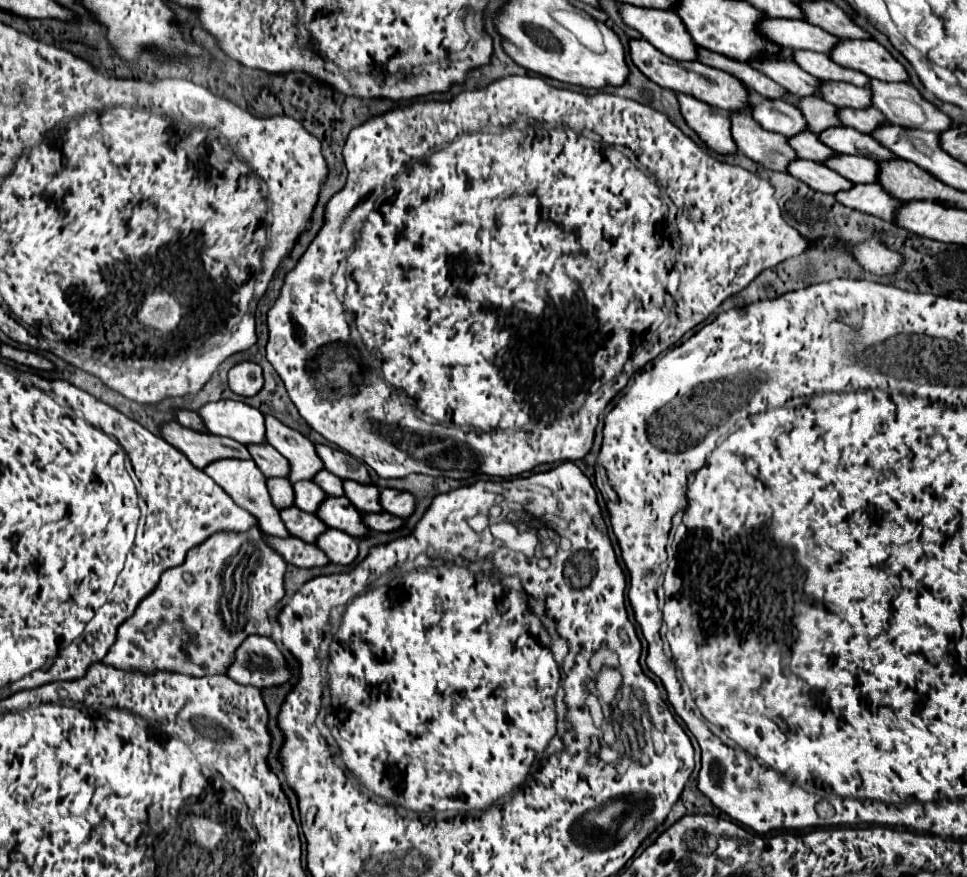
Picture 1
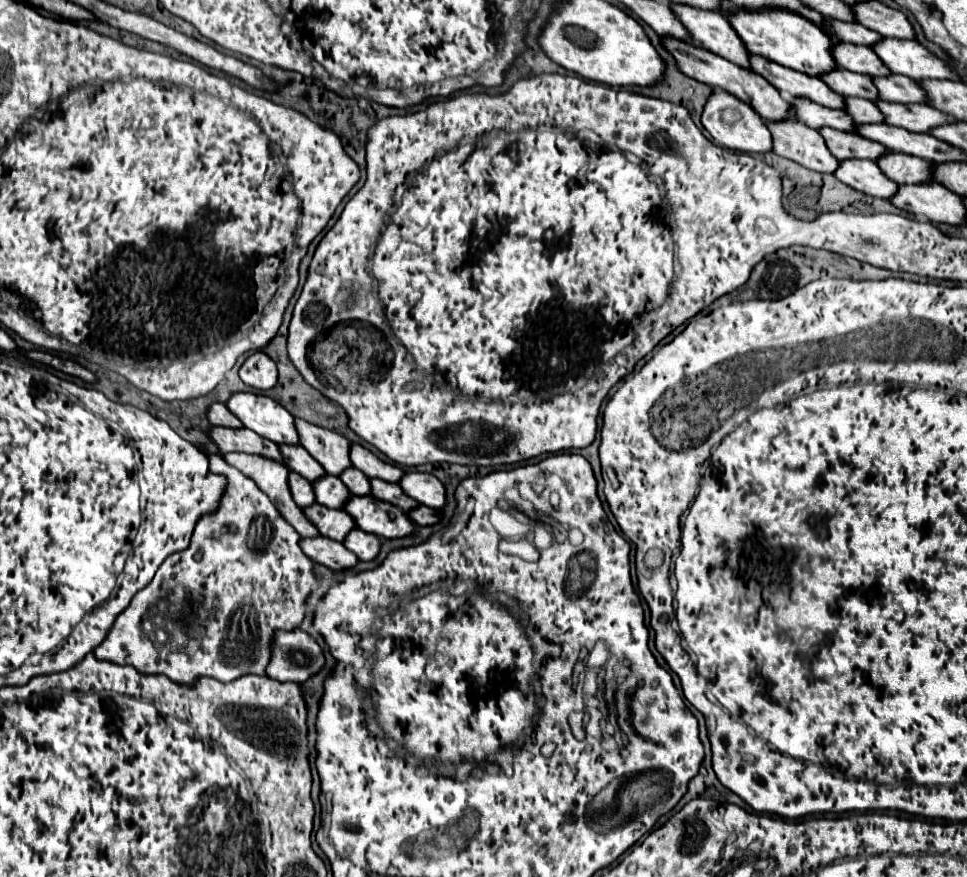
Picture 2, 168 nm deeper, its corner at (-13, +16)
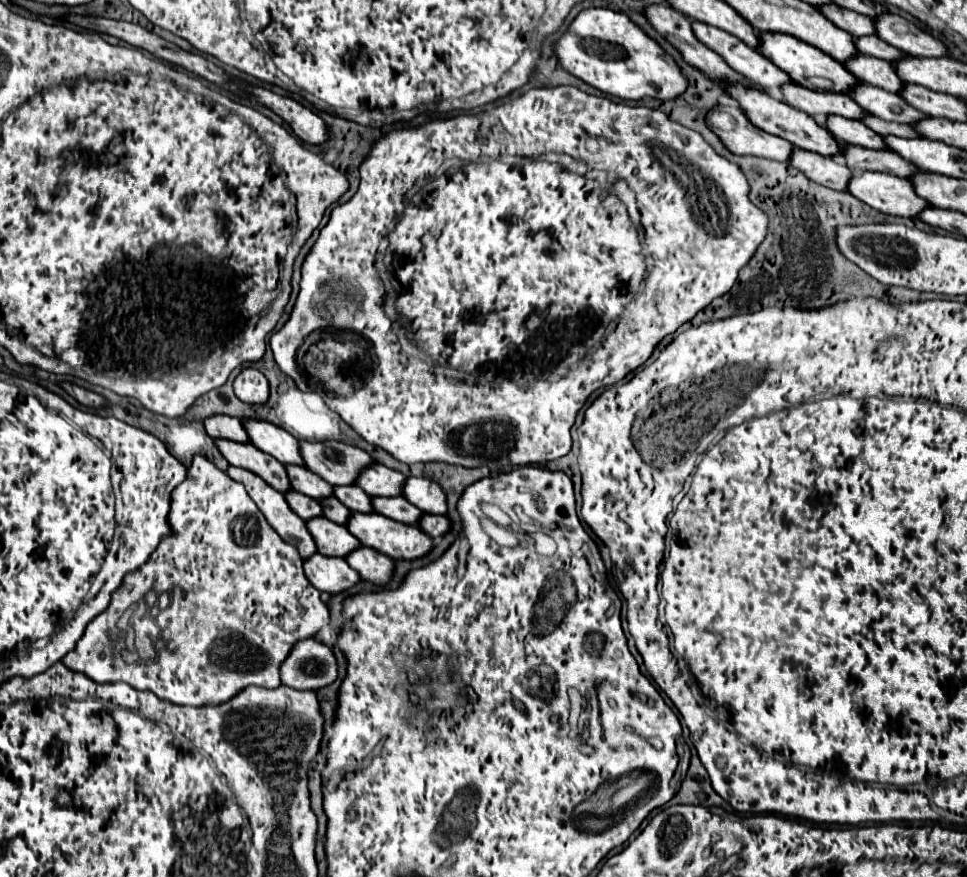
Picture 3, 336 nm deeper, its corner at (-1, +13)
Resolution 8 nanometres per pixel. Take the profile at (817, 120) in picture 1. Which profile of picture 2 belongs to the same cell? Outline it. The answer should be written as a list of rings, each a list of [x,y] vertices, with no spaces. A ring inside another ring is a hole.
[[[846,96],[846,112],[850,112],[850,116],[854,116],[856,124],[878,124],[882,122],[882,114],[880,110],[874,106],[874,102],[866,100],[866,98],[858,98],[858,96]]]

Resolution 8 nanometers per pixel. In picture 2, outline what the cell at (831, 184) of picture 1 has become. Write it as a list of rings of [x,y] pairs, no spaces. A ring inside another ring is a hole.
[[[844,160],[840,162],[840,168],[834,172],[834,176],[858,192],[884,200],[894,196],[898,188],[898,184],[882,174],[874,160]]]

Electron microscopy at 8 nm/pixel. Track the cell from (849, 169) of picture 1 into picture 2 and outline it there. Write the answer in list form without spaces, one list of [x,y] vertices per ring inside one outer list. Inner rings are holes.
[[[890,152],[890,156],[882,156],[882,160],[876,160],[876,164],[890,180],[898,184],[918,184],[932,180],[932,164],[916,156]]]

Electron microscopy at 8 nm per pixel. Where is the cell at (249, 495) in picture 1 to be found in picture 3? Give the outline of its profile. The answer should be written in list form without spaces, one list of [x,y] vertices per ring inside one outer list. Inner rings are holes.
[[[228,467],[226,471],[234,481],[242,483],[252,497],[252,501],[258,505],[258,509],[264,513],[268,523],[276,529],[276,533],[294,545],[300,553],[300,557],[306,561],[308,555],[316,553],[316,543],[306,527],[306,521],[302,521],[294,511],[288,507],[282,493],[272,489],[266,481],[262,481],[258,475],[240,469],[240,467]]]

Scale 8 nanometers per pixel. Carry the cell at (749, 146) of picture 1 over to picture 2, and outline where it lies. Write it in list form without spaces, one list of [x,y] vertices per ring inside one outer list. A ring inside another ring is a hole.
[[[778,120],[778,124],[766,126],[772,134],[772,152],[778,156],[790,158],[816,172],[832,174],[838,168],[838,160],[830,154],[818,130],[812,130],[798,120]]]

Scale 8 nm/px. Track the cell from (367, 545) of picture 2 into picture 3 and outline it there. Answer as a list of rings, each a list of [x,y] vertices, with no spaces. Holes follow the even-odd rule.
[[[360,547],[346,557],[348,565],[360,573],[362,579],[386,587],[394,573],[394,561],[370,547]]]

